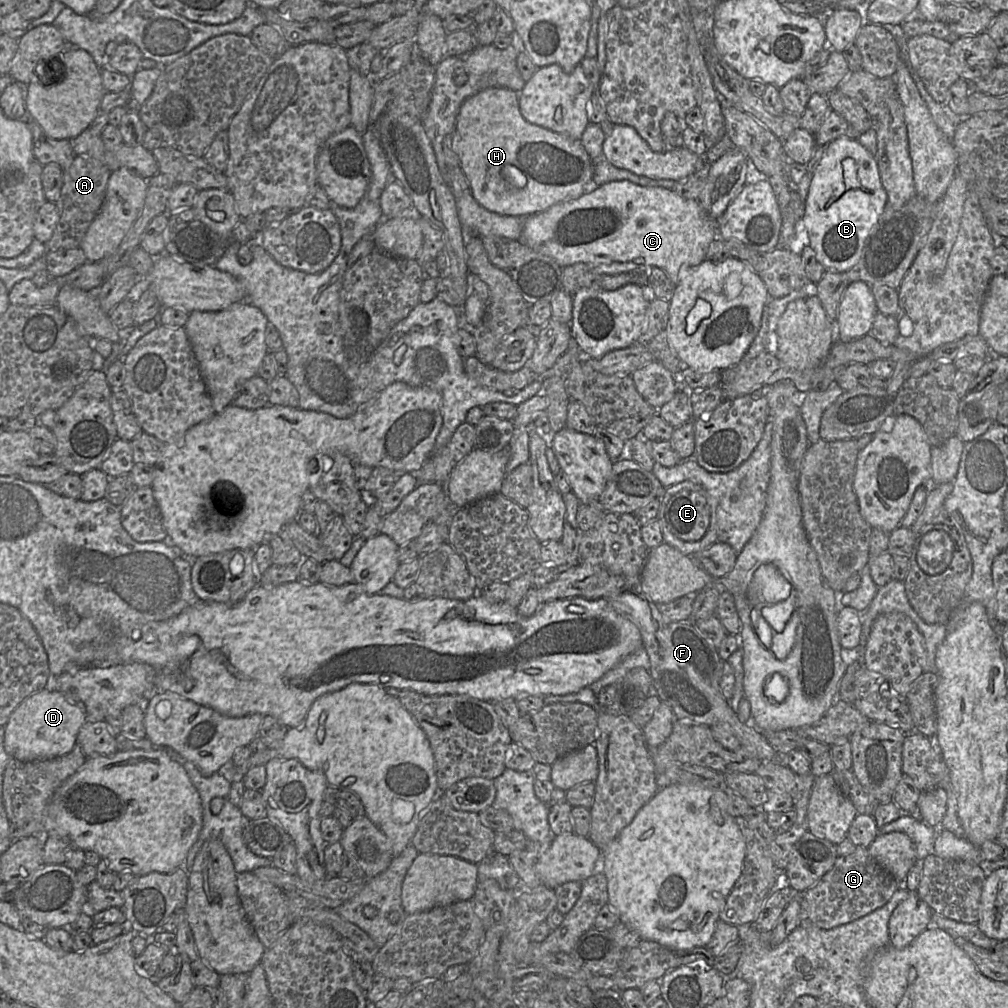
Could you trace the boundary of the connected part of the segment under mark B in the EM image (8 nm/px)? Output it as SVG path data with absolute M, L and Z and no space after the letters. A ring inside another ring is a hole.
M840 136L831 141L813 172L809 192L805 200L805 211L802 218L806 228L805 242L814 250L817 261L826 269L844 273L851 269L860 259L866 240L877 225L887 203L887 193L882 185L875 155L865 148L858 139ZM855 157L855 188L847 189L844 178L843 161ZM830 198L837 198L826 208Z

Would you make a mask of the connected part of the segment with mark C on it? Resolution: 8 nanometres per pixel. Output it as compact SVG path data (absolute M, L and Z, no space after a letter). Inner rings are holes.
M628 180L605 183L578 198L561 201L548 209L528 215L520 241L533 251L552 258L561 267L585 263L598 274L615 275L638 268L661 268L673 284L683 265L696 266L705 260L709 244L718 237L717 220L703 211L694 199L685 199L673 189L641 186Z

